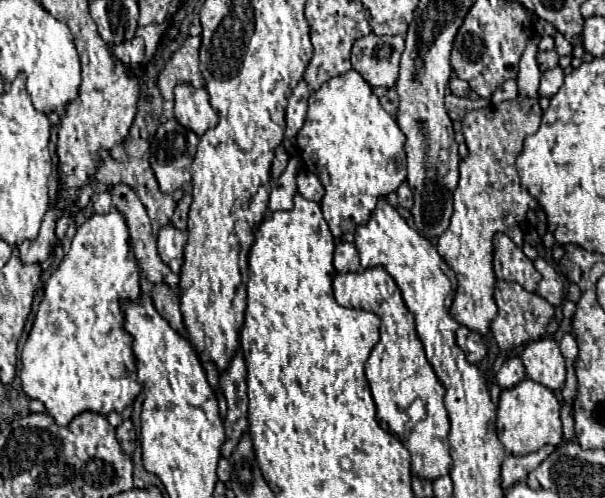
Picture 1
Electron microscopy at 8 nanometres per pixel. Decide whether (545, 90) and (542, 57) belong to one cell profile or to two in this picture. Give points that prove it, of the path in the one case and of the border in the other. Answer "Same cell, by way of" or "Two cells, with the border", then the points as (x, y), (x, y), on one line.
Two cells, with the border (542, 73), (546, 72), (547, 70), (550, 70), (551, 68), (556, 68), (558, 65)

